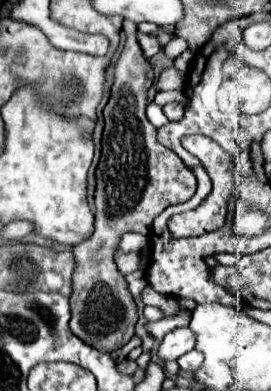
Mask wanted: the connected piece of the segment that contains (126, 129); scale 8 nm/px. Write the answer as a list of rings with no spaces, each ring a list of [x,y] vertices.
[[[123,21],[123,31],[127,33],[127,41],[115,65],[109,101],[103,107],[105,129],[101,139],[101,161],[95,173],[95,233],[91,239],[73,249],[77,267],[73,275],[73,293],[69,297],[69,329],[81,341],[103,353],[123,347],[133,337],[137,323],[137,305],[127,289],[125,275],[113,261],[121,235],[127,231],[147,235],[153,219],[163,209],[191,199],[197,189],[193,171],[187,169],[173,151],[157,143],[157,129],[145,117],[147,89],[155,81],[153,67],[143,57],[135,39],[137,25]]]

